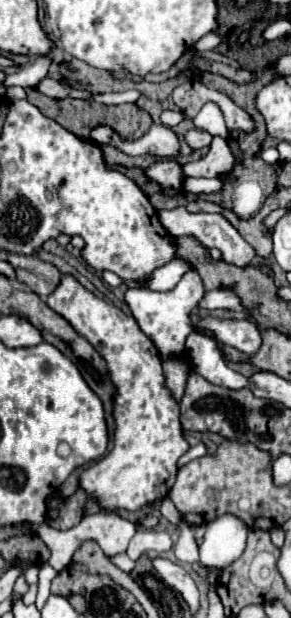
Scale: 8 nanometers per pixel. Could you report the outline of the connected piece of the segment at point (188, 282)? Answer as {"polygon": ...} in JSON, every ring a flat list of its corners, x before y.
{"polygon":[[191,270,181,278,181,282,171,292,151,292,151,290,129,288,125,294,125,300,127,300,135,320,139,322,141,330,153,340,157,350,165,356,177,356,177,354,185,352,185,340,193,332,191,310,199,304,203,294,205,294,205,290,203,290,203,282,201,282,199,274]]}

